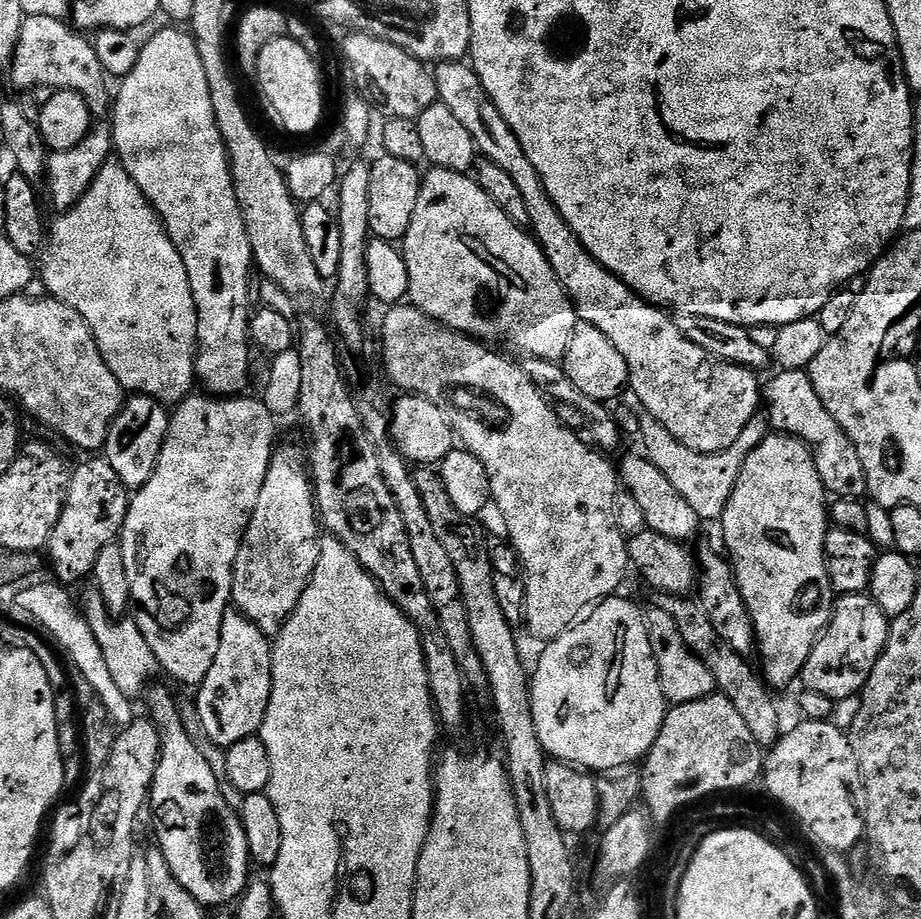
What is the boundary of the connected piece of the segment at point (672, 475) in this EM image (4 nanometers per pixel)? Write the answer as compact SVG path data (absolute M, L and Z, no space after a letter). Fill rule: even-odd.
M634 394L625 395L622 404L637 415L638 434L644 439L645 450L643 449L643 451L646 453L647 459L651 460L654 466L658 466L658 470L662 470L662 474L666 474L666 478L670 478L674 490L678 490L678 494L682 494L686 498L686 502L695 510L701 521L719 521L724 515L724 508L728 505L728 499L734 490L745 458L755 450L766 435L765 425L763 423L760 425L759 422L748 424L746 430L742 430L742 434L734 442L734 446L730 446L717 456L701 454L689 451L683 444L676 441L670 434L670 430L663 428L654 417L645 412L642 402ZM687 456L689 476L684 473L684 459Z

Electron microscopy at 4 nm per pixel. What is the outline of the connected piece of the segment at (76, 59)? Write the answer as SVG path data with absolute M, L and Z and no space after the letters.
M28 16L23 21L10 59L12 80L28 88L35 84L45 84L48 90L77 92L83 96L93 113L107 113L110 108L110 92L108 96L108 84L104 81L106 69L96 52L96 44L88 41L84 37L87 35L81 34L75 27L64 23L63 19L55 20L49 16Z

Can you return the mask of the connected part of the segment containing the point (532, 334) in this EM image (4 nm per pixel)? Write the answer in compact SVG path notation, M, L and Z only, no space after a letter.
M436 168L429 176L423 177L412 221L408 223L408 232L402 238L411 303L425 316L432 317L453 332L484 342L505 340L521 348L522 353L529 357L563 361L578 323L576 310L567 292L544 257L543 248L493 202L475 179L468 178L447 168Z

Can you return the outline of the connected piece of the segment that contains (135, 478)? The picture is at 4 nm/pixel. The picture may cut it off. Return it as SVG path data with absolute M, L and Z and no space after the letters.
M133 395L108 429L102 456L114 470L114 474L118 474L125 489L138 490L152 476L152 471L160 460L160 447L164 444L166 429L170 423L166 412L164 416L160 408L163 407L151 398Z

